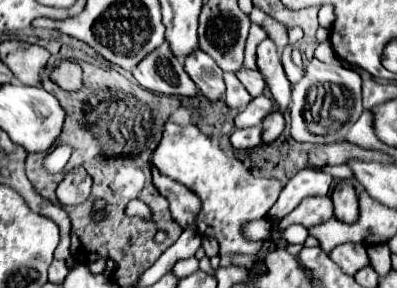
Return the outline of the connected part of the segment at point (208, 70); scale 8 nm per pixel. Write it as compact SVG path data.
M198 49L194 51L194 55L188 55L184 69L192 77L192 81L198 85L200 93L210 101L216 101L224 95L226 87L222 79L222 69L204 51Z

